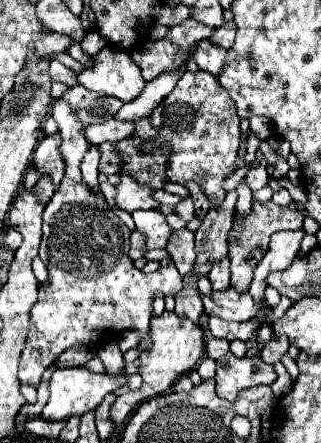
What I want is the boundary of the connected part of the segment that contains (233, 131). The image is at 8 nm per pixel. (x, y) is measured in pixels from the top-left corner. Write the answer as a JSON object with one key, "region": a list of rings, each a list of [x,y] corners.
{"region":[[[185,72],[173,92],[151,114],[151,124],[159,130],[159,142],[173,150],[169,156],[167,178],[179,184],[197,180],[213,206],[219,206],[225,198],[223,182],[235,170],[241,136],[239,116],[227,90],[219,86],[213,74]]]}

